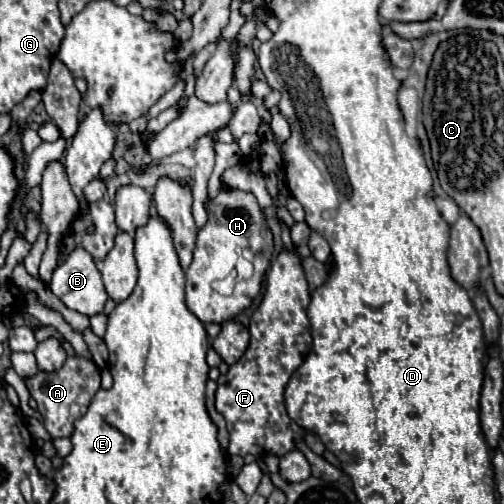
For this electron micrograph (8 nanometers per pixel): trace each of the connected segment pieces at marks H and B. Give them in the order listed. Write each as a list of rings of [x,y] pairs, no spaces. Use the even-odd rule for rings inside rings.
[[[223,187],[221,193],[207,203],[207,213],[209,213],[209,221],[197,233],[193,263],[185,273],[187,277],[185,293],[187,293],[189,311],[203,325],[209,325],[209,323],[221,325],[225,321],[231,321],[235,315],[243,313],[261,291],[261,281],[273,253],[273,237],[271,237],[271,231],[267,229],[267,223],[263,225],[263,211],[257,205],[257,199],[253,193]],[[237,247],[243,249],[243,254],[239,252],[235,266]],[[215,279],[223,280],[212,285],[213,289],[211,289],[211,283]]]
[[[83,249],[71,251],[67,261],[53,271],[49,287],[69,309],[87,317],[101,313],[107,301],[101,273],[91,255]]]

